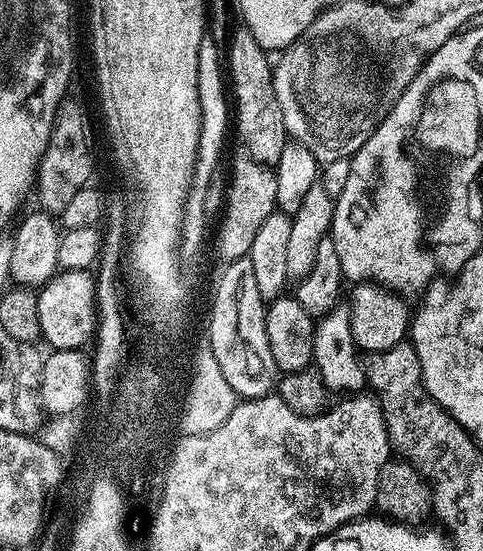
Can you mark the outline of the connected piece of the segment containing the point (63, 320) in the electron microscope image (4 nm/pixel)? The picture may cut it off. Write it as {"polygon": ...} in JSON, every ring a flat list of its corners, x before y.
{"polygon":[[63,270,54,275,45,286,37,291,41,341,47,342,50,350,82,350,85,342,95,337,95,275,90,270]]}

